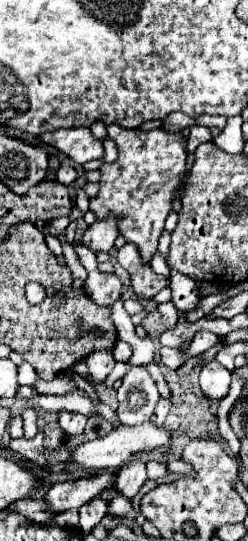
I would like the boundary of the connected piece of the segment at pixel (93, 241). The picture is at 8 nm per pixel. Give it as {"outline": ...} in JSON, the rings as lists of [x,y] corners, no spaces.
{"outline":[[[107,218],[103,222],[95,222],[93,226],[89,226],[83,234],[83,244],[93,250],[95,254],[99,252],[109,252],[113,246],[115,246],[115,240],[117,240],[117,226],[115,226],[115,220],[113,218]]]}

